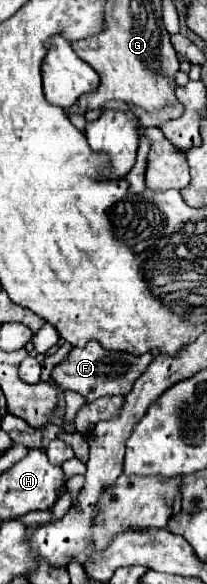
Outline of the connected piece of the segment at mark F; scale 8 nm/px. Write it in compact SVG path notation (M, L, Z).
M89 341L85 347L73 347L69 355L59 365L55 365L51 379L59 389L75 391L83 395L87 401L95 401L105 395L127 395L131 391L131 385L147 369L155 355L157 353L151 351L141 357L135 357L121 351L107 351L97 341Z

